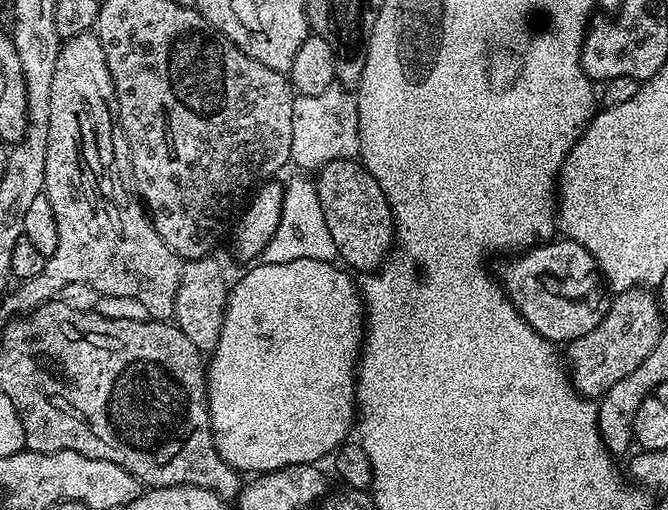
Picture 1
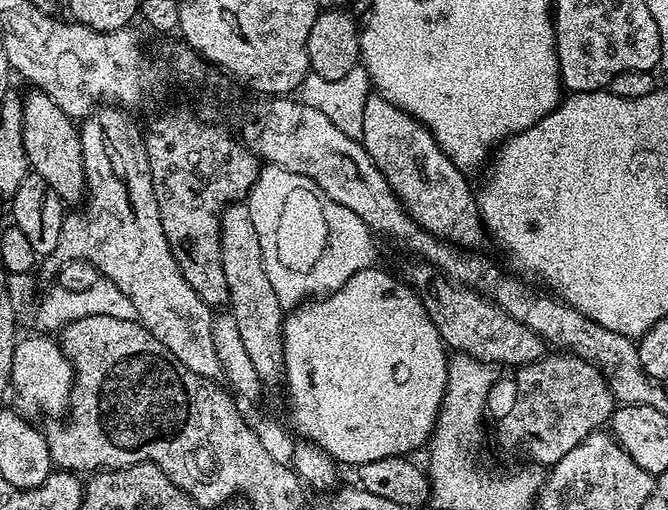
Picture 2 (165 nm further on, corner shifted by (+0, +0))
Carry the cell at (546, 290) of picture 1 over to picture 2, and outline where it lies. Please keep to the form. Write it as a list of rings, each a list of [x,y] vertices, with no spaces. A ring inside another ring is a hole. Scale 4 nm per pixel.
[[[370,94],[366,98],[359,141],[370,158],[374,158],[374,166],[382,170],[404,211],[418,222],[420,228],[461,250],[479,249],[476,247],[486,240],[486,229],[480,218],[474,188],[468,185],[462,169],[440,149],[425,124],[381,96]]]

